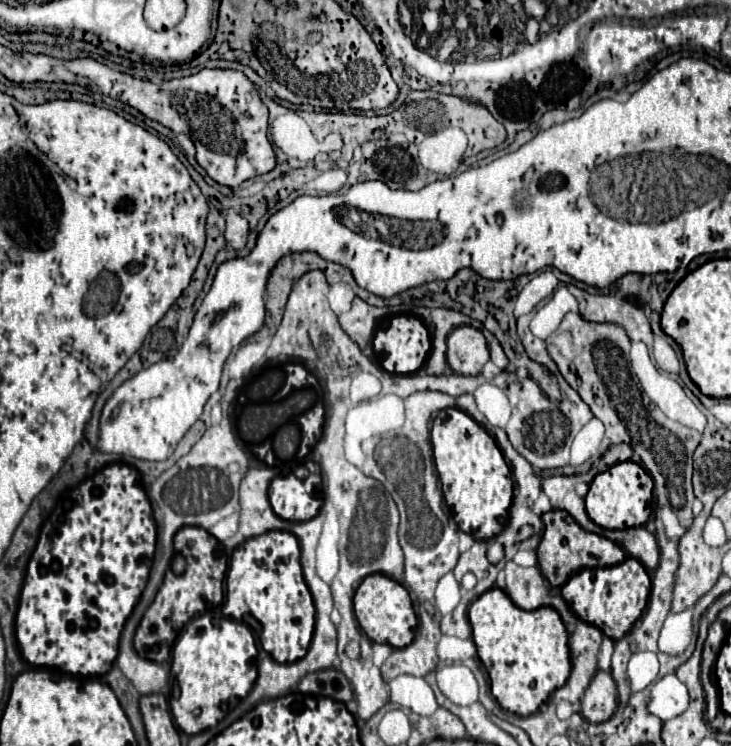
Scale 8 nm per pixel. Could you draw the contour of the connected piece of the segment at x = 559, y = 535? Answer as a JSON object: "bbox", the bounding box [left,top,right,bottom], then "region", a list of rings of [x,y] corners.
{"bbox":[537,509,625,587],"region":[[[555,509],[541,517],[545,523],[545,531],[543,531],[543,539],[537,547],[539,567],[541,567],[543,577],[553,587],[563,587],[573,577],[573,573],[579,573],[581,569],[617,565],[625,559],[625,551],[621,549],[621,545],[617,545],[615,541],[609,541],[607,537],[601,537],[597,533],[585,531],[569,513]]]}

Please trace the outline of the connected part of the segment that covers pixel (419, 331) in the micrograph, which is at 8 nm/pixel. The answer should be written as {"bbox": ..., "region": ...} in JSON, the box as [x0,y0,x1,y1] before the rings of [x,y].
{"bbox":[373,315,431,373],"region":[[[397,315],[391,319],[389,327],[379,329],[375,333],[373,341],[373,351],[375,351],[375,361],[389,373],[415,373],[423,367],[423,363],[429,357],[431,351],[431,341],[429,341],[429,331],[423,325],[419,317],[413,315]]]}

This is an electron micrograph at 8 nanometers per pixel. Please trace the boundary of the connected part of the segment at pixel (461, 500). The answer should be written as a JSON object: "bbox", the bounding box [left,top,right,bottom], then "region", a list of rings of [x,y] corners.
{"bbox":[431,407,513,539],"region":[[[457,407],[443,409],[435,417],[431,445],[441,489],[453,509],[455,523],[475,539],[493,539],[509,523],[509,505],[513,503],[513,479],[499,445],[483,425]]]}

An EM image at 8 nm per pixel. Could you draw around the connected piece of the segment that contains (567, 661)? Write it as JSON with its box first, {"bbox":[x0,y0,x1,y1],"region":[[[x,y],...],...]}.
{"bbox":[469,587,571,715],"region":[[[493,587],[473,601],[469,621],[477,655],[491,679],[491,693],[505,711],[531,715],[555,689],[565,685],[571,673],[571,653],[569,635],[557,609],[539,607],[535,611],[523,611],[513,605],[503,589]]]}

